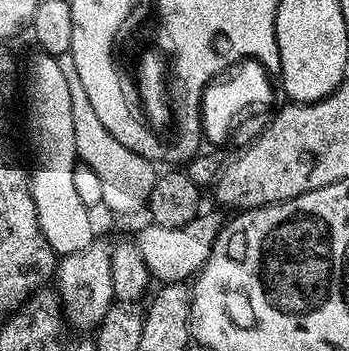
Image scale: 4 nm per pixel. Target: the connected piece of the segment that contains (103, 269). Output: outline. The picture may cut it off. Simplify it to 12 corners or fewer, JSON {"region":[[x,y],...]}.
{"region":[[92,243],[57,265],[66,324],[95,331],[115,301],[111,250]]}

